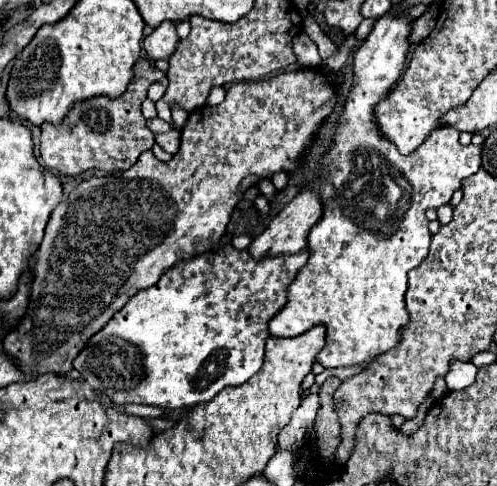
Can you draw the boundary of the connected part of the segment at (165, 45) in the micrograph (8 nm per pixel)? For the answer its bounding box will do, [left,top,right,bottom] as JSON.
[143,22,177,60]

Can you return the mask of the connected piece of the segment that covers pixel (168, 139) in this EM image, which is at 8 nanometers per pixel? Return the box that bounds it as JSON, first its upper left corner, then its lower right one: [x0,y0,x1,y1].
[157,132,179,154]

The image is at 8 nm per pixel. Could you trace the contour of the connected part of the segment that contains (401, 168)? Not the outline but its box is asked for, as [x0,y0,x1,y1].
[269,6,481,368]

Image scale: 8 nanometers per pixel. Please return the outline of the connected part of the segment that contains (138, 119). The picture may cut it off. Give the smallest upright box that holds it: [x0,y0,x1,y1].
[41,58,155,176]

